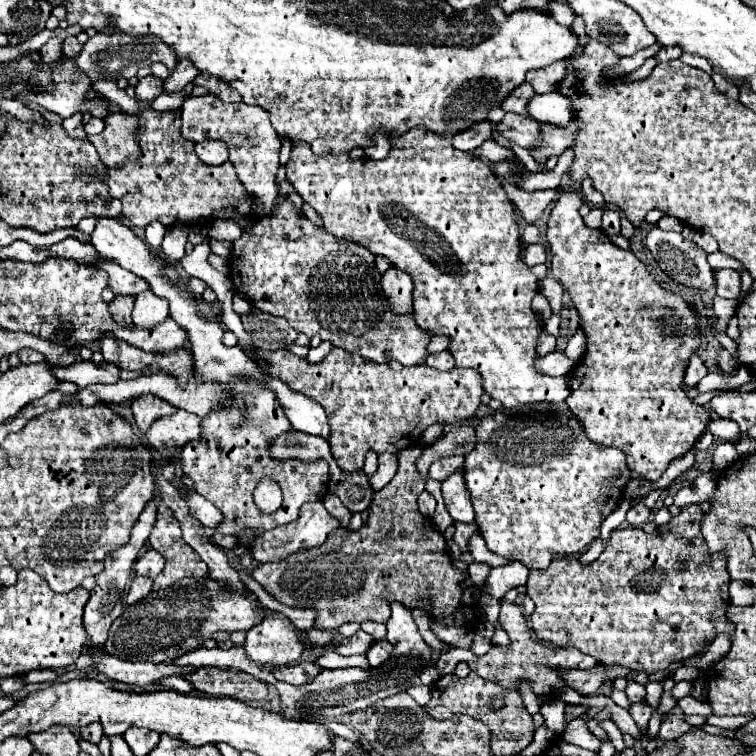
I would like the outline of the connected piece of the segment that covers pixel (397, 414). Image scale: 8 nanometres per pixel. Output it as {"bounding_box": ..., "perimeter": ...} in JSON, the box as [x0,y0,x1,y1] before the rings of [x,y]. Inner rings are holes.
{"bounding_box":[248,346,482,464],"perimeter":[[[252,346],[252,352],[254,352],[254,354],[248,354],[248,356],[250,356],[256,364],[258,364],[258,360],[266,360],[266,362],[268,362],[266,372],[270,372],[270,376],[280,376],[280,380],[282,380],[288,388],[294,388],[294,392],[302,392],[302,394],[306,394],[306,396],[312,398],[312,400],[324,400],[324,410],[326,410],[326,414],[328,414],[330,428],[332,428],[332,440],[336,440],[340,452],[352,452],[352,456],[358,458],[358,460],[362,460],[362,464],[364,464],[366,452],[370,452],[370,450],[376,452],[376,454],[382,454],[382,452],[400,452],[402,448],[414,446],[416,440],[422,438],[422,434],[424,434],[424,430],[426,430],[428,426],[432,426],[432,424],[436,424],[436,422],[458,424],[460,420],[468,420],[470,416],[474,416],[474,412],[476,412],[478,406],[480,406],[482,376],[478,376],[478,372],[474,372],[472,368],[452,368],[450,372],[440,372],[440,370],[434,370],[434,368],[430,368],[430,366],[424,364],[424,366],[408,366],[408,368],[402,368],[400,372],[396,372],[396,370],[392,370],[388,364],[374,364],[374,362],[370,362],[370,360],[358,356],[358,354],[352,354],[352,352],[348,352],[348,350],[342,350],[342,348],[332,348],[332,352],[330,352],[322,362],[318,362],[318,364],[310,364],[306,358],[298,358],[298,356],[294,356],[290,350],[264,352],[264,350]]]}

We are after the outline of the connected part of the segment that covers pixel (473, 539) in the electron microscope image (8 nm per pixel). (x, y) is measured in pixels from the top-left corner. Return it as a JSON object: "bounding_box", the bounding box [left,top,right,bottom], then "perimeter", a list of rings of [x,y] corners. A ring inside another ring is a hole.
{"bounding_box":[468,532,512,568],"perimeter":[[[478,532],[470,536],[470,540],[468,540],[468,552],[472,554],[474,562],[484,562],[484,564],[488,564],[488,566],[492,566],[492,568],[494,568],[494,566],[506,566],[506,564],[512,562],[512,560],[506,560],[506,558],[494,554],[494,552],[490,552]]]}

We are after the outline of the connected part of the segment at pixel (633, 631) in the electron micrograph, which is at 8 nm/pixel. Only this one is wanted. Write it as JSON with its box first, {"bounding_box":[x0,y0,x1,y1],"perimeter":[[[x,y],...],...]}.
{"bounding_box":[526,504,734,672],"perimeter":[[[690,504],[652,534],[646,534],[636,526],[616,528],[606,550],[588,566],[582,566],[574,556],[564,556],[556,558],[546,570],[530,570],[526,588],[536,604],[536,610],[530,616],[536,638],[560,648],[574,646],[584,654],[594,656],[600,664],[620,664],[632,670],[658,672],[666,670],[676,660],[700,654],[708,636],[734,634],[734,626],[726,620],[726,608],[730,606],[726,556],[712,554],[706,548],[700,530],[702,516],[704,510],[698,504]]]}

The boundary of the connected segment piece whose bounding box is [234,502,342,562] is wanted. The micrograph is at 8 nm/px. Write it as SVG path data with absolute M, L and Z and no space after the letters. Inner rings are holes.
M314 502L314 504L304 504L302 510L300 510L300 516L296 522L292 524L286 524L286 526L278 526L262 536L250 536L250 534L244 534L240 536L242 544L240 548L236 548L236 556L242 556L246 552L246 548L250 546L250 552L254 554L254 560L256 562L280 562L284 558L288 558L290 554L298 552L298 550L304 550L304 548L314 548L314 546L320 546L324 544L324 540L328 538L328 534L336 528L340 528L340 520L336 520L334 516L330 516L324 508L322 502ZM252 542L252 544L250 544Z

